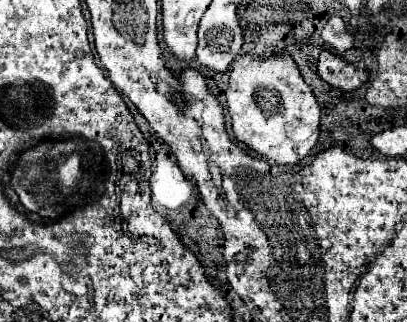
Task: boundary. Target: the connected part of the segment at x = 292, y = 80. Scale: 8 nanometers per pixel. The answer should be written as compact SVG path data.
M272 54L268 58L236 56L230 68L226 102L234 136L268 162L298 164L318 142L320 106L288 54Z

